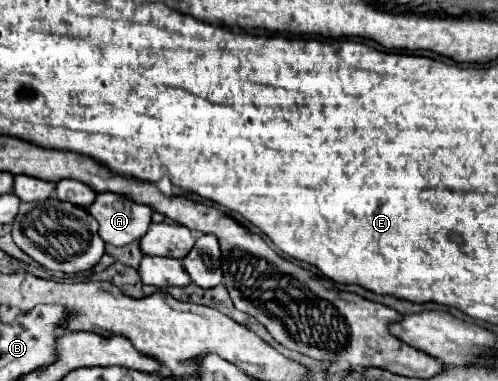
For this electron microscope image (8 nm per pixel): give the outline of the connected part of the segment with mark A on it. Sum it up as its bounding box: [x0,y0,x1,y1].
[89,192,153,246]

